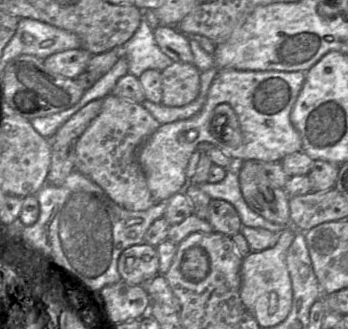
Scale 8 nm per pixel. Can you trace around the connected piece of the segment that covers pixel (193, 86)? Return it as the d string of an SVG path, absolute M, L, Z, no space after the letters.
M173 62L161 71L161 103L169 107L182 107L193 102L200 92L200 74L193 63Z

